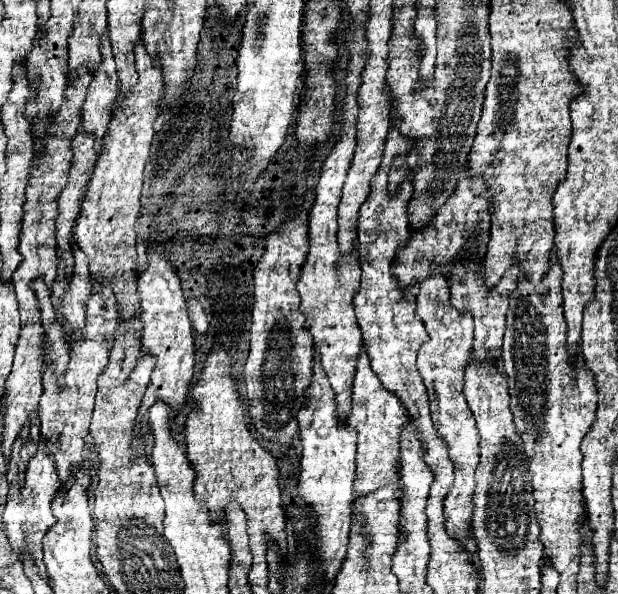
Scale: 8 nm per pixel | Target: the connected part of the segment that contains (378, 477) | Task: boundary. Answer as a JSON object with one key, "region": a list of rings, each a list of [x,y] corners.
{"region":[[[362,346],[358,354],[354,384],[352,384],[352,410],[346,420],[350,428],[358,432],[358,452],[356,452],[356,482],[354,498],[364,496],[384,484],[398,482],[396,466],[400,462],[400,428],[406,424],[406,410],[396,394],[382,388],[380,378],[370,368],[370,358]]]}

